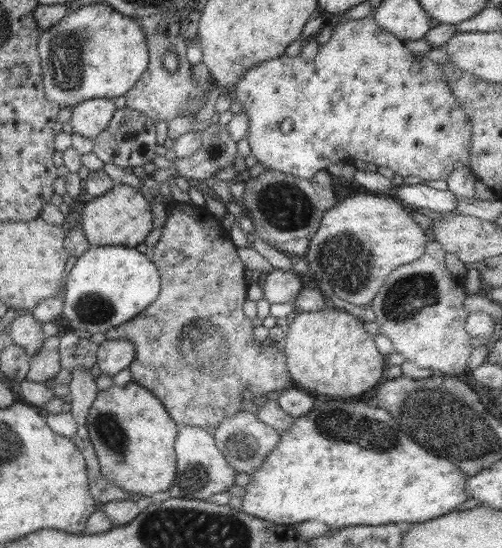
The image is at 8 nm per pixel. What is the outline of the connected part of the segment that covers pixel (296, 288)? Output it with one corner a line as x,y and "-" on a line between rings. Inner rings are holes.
274,270
267,274
265,284
262,286
264,298
271,304
281,304
281,302
289,302
295,304
293,312
298,314
300,310
296,306
297,295
303,290
303,282
299,274
292,270
283,272
283,270

